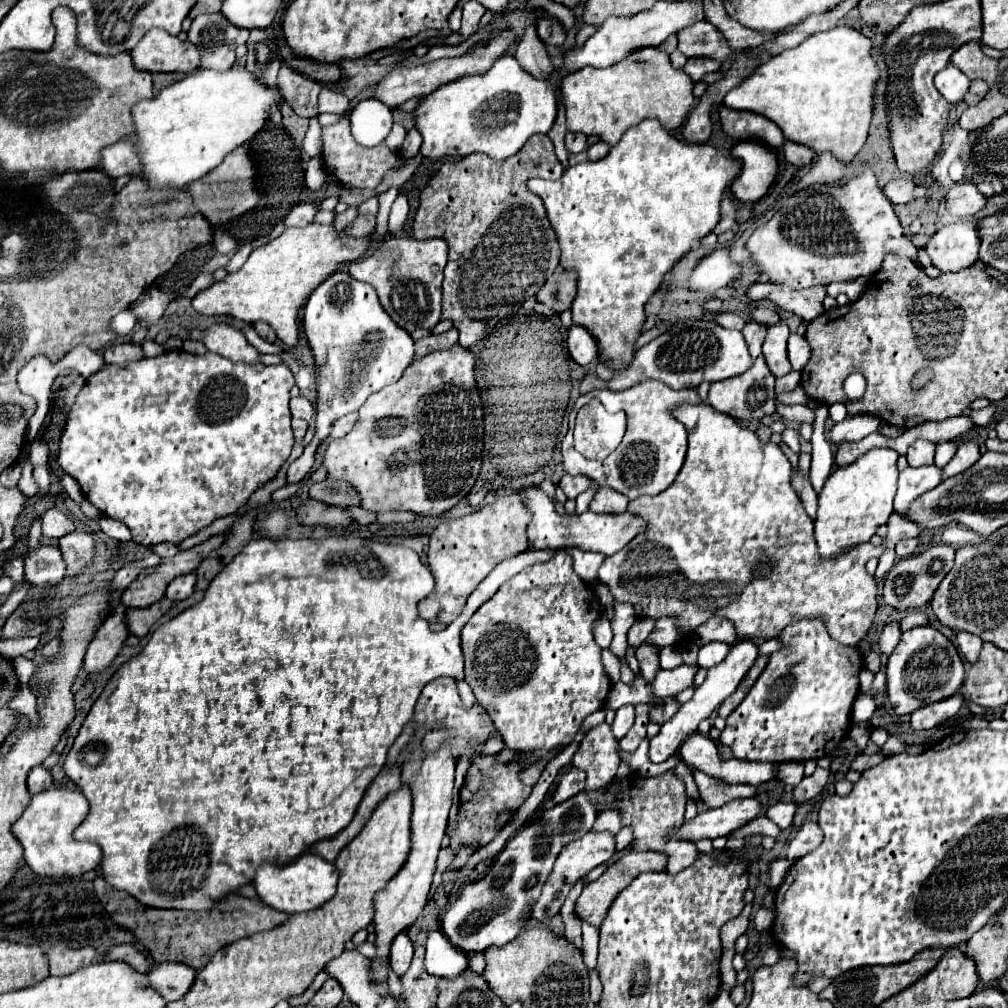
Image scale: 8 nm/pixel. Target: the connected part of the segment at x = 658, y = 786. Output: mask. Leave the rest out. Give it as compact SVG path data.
M665 772L661 776L649 776L649 778L639 778L639 776L629 776L623 780L621 790L619 790L619 810L623 816L623 824L633 824L633 848L635 850L659 850L669 856L669 874L677 874L683 868L691 866L699 850L695 842L686 840L665 840L665 832L673 826L679 826L683 820L685 812L685 786L683 780L677 778L673 772Z

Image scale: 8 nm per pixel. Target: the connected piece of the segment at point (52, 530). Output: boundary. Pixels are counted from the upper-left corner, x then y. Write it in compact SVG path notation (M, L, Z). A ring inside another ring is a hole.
M51 508L43 514L43 536L59 538L75 530L75 524L57 508Z

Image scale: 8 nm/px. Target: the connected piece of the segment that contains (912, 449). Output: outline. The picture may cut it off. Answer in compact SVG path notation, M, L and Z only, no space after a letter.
M915 440L907 450L907 462L909 466L927 466L933 464L935 444L929 440Z

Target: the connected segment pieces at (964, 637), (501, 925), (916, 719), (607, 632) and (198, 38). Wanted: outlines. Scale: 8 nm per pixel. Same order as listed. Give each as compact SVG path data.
M959 630L955 632L955 638L957 638L957 644L959 644L961 652L965 654L965 658L969 662L975 662L977 656L979 656L979 650L981 650L983 640L979 636L973 636L969 632L959 632Z
M585 790L549 810L541 810L537 818L527 822L513 838L507 840L505 848L497 854L495 862L481 880L465 884L455 898L451 898L441 914L441 930L449 942L471 954L515 940L515 936L525 928L533 904L541 896L541 888L557 854L567 842L587 834L593 828L595 818L597 802L593 802Z
M955 694L955 696L949 696L945 700L927 704L927 706L923 706L911 714L911 728L927 730L927 728L939 726L947 718L953 718L959 712L961 704L963 704L961 694Z
M601 616L597 622L595 622L595 642L601 644L601 648L609 648L611 640L613 640L613 630L611 630L611 624L605 616Z
M199 14L189 28L189 42L201 44L201 70L225 72L235 64L235 48L245 44L249 30L229 24L219 14Z

